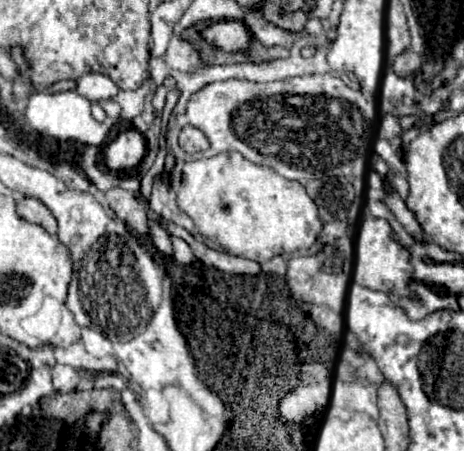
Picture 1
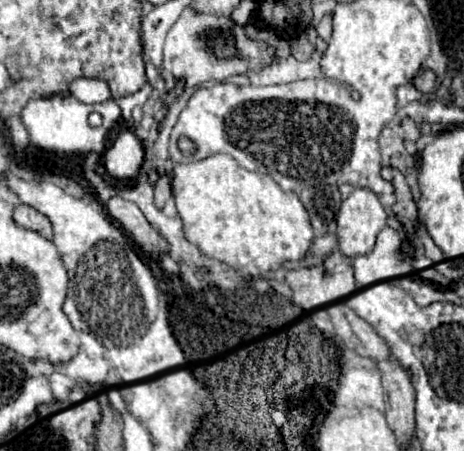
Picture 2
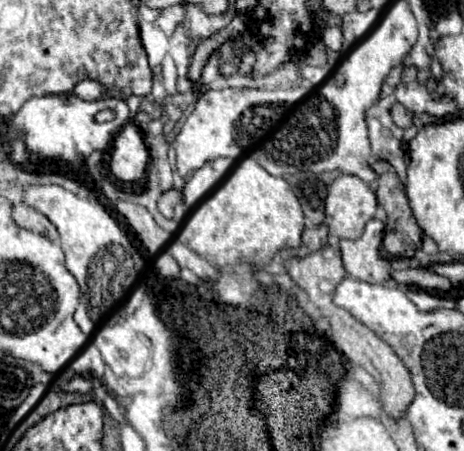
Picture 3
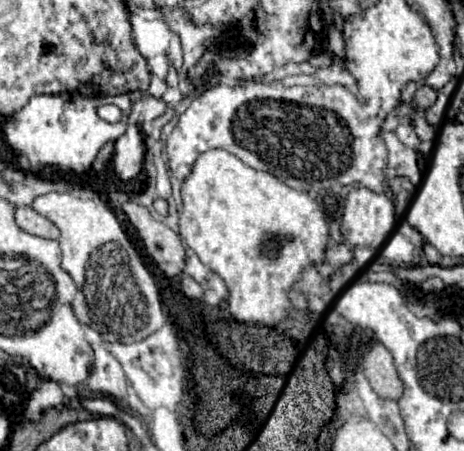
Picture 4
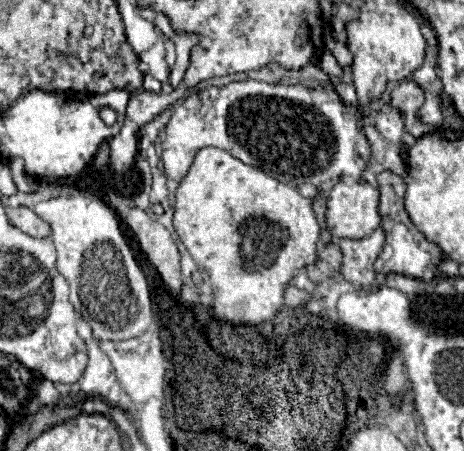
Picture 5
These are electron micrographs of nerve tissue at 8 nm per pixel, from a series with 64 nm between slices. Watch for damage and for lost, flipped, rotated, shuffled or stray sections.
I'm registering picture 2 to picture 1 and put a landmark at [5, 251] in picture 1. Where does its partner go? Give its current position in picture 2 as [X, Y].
[2, 254]

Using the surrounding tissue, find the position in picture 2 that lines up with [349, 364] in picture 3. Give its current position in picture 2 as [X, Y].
[350, 360]

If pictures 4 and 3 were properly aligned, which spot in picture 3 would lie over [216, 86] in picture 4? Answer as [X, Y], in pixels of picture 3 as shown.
[219, 90]

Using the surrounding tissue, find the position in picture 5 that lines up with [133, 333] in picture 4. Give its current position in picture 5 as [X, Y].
[124, 328]

